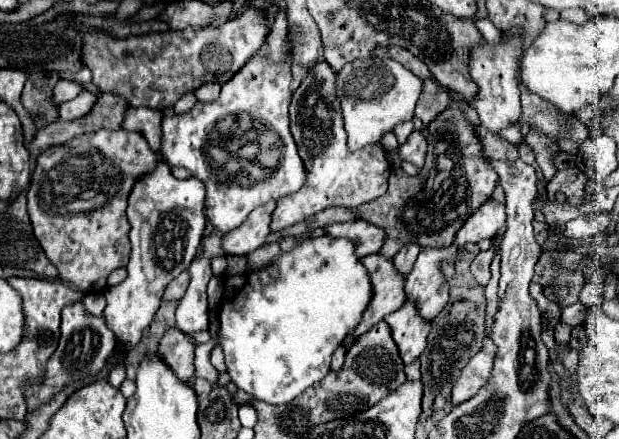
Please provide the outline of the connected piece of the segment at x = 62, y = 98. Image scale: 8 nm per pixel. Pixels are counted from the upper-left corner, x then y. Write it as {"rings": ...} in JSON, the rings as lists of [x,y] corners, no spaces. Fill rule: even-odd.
{"rings":[[[59,80],[59,82],[55,84],[55,88],[53,88],[53,102],[55,102],[55,106],[59,106],[59,104],[63,104],[63,102],[67,102],[67,100],[77,98],[77,96],[81,94],[81,90],[83,90],[83,86],[77,84],[77,82]]]}

